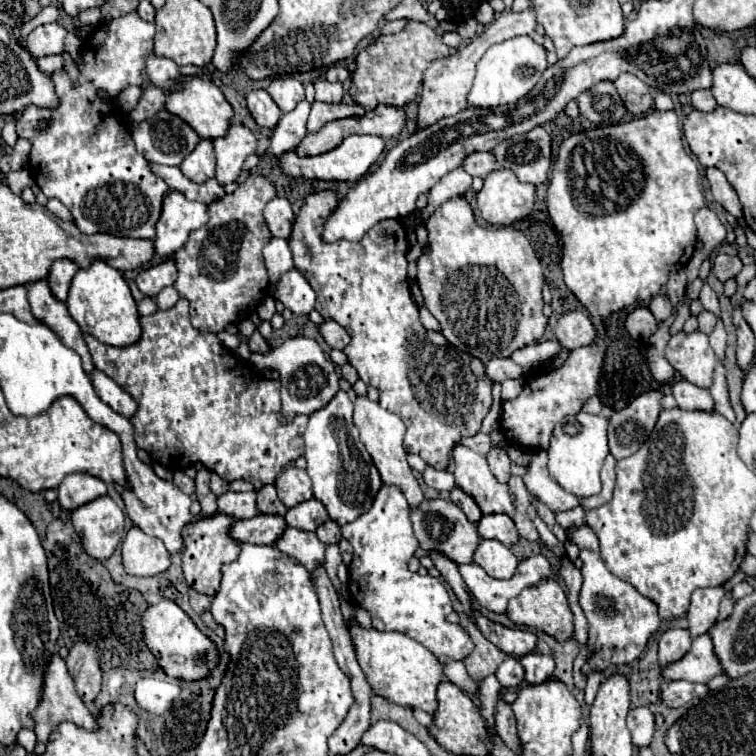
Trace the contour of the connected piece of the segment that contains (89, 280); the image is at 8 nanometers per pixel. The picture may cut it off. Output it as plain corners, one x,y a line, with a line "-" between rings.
101,260
93,262
93,266
89,266
87,270
79,270
73,276
69,298
67,298
67,308
73,320
81,326
81,330
85,334
95,336
103,344
125,348
137,342
143,334
141,324
139,324
141,316
137,310
137,302
131,296
127,280
123,278
119,270
111,268
109,264

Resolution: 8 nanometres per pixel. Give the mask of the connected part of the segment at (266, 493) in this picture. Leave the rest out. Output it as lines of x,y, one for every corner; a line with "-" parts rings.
265,484
257,492
257,508
263,514
277,514
277,516
283,516
287,512
285,504
277,498
277,492
275,492
273,484

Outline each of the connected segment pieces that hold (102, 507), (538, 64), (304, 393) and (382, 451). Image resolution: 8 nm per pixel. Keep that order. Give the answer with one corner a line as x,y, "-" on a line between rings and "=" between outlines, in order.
99,496
75,508
71,522
81,536
85,552
97,560
107,560
125,532
125,514
109,496
=
515,36
501,44
493,44
477,62
477,76
469,92
469,106
493,108
513,104
523,98
541,78
547,68
547,52
529,36
=
305,336
287,338
279,348
271,348
267,354
251,354
251,364
257,370
275,370
275,372
279,372
279,380
281,380
281,422
291,422
299,414
311,416
313,412
325,408
339,390
339,378
337,378
335,366
333,366
331,360
325,358
323,350
319,348
319,344
313,338
305,338
=
357,396
357,400
353,402
355,406
355,414
353,414
353,422
361,432
361,442
365,444
367,452
371,454
383,484
393,484
397,488
401,488
401,492
405,494
409,506
417,506
423,500
423,492
407,464
407,452
403,448
403,434
405,434
405,424
401,422
401,418
397,418
393,412
381,408
377,402
369,400
367,396

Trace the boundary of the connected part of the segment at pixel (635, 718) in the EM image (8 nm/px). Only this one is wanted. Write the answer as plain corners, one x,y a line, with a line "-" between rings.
647,706
633,708
627,716
627,726
633,734
633,744
639,746
649,746
653,732
655,732
655,718
653,712

